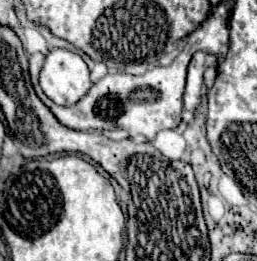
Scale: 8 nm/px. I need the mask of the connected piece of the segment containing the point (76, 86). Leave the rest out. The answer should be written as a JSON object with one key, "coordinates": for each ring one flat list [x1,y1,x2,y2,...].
{"coordinates":[[55,48,45,58,39,74,39,84,47,98,55,104,73,106,91,88,89,68,79,54]]}

